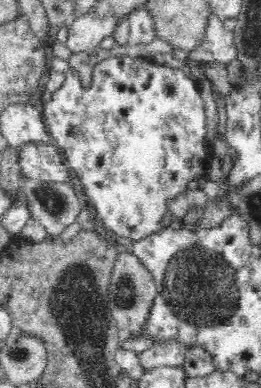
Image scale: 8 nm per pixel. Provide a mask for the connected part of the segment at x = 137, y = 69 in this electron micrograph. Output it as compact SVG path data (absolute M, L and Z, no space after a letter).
M126 55L123 57L109 57L92 67L92 81L90 87L86 88L80 83L80 74L74 68L69 68L66 74L64 85L53 92L51 100L42 104L44 122L49 135L54 138L54 145L63 153L67 165L74 170L74 174L83 186L86 201L89 208L95 209L97 216L106 228L113 232L113 239L121 244L129 241L142 239L149 233L165 228L160 225L162 217L168 211L169 199L177 197L188 189L188 183L199 179L207 170L211 157L214 156L209 144L206 142L207 118L205 115L204 102L199 89L198 82L187 77L181 69L175 69L166 65L155 65L148 58Z

